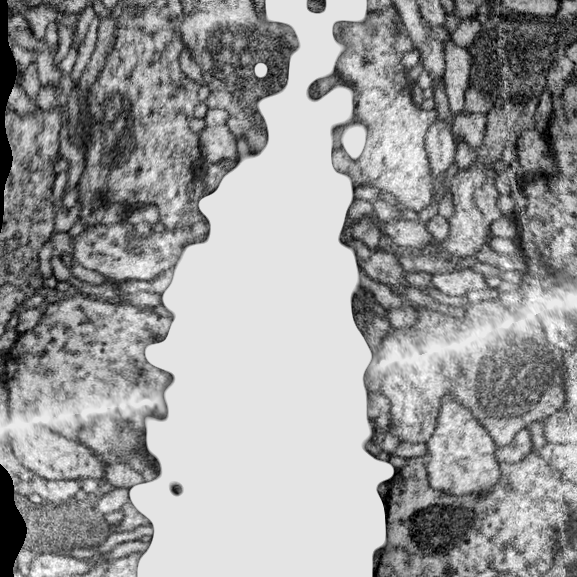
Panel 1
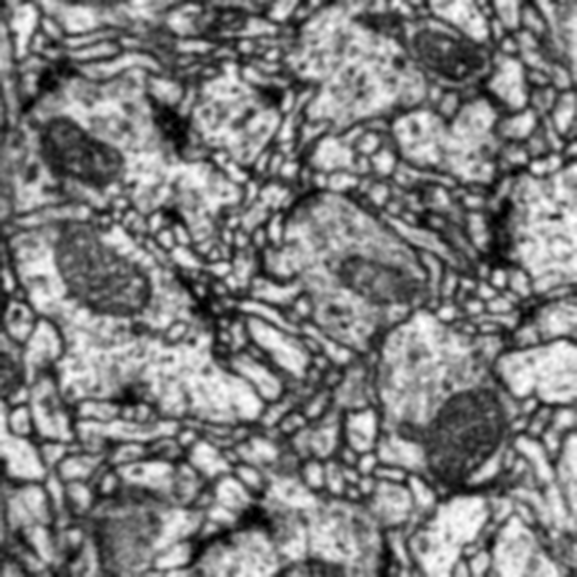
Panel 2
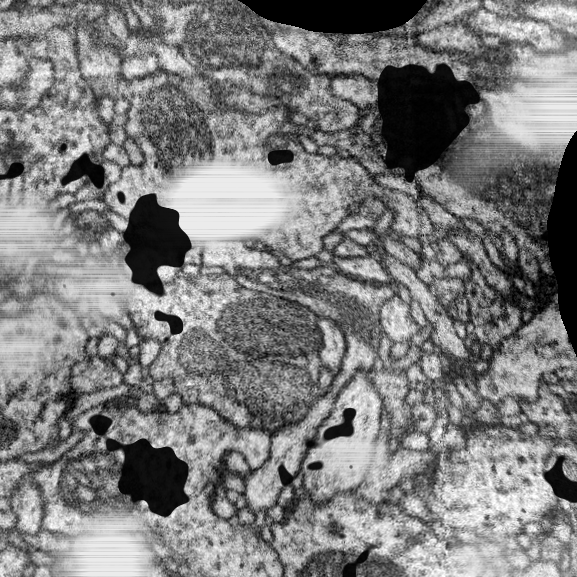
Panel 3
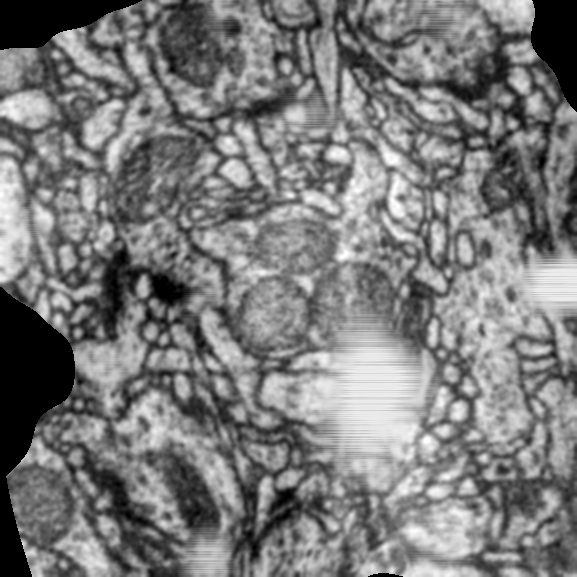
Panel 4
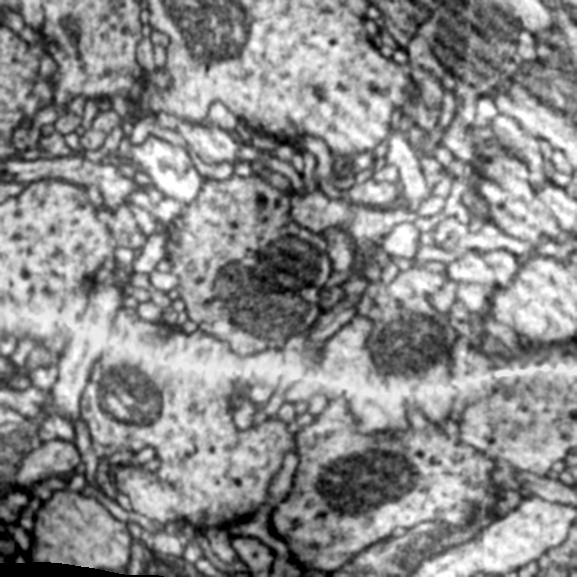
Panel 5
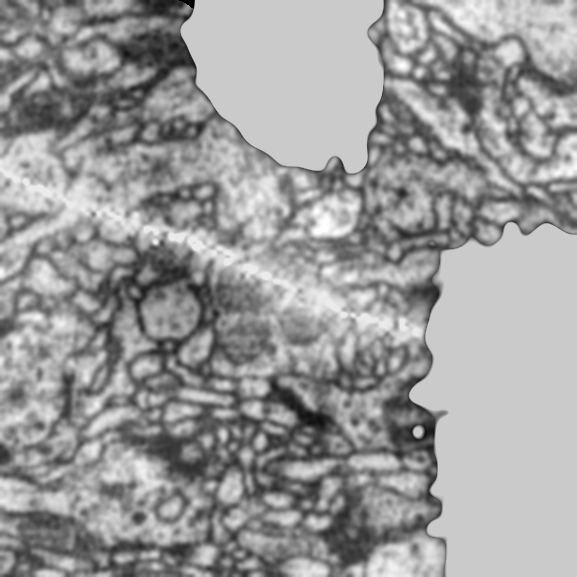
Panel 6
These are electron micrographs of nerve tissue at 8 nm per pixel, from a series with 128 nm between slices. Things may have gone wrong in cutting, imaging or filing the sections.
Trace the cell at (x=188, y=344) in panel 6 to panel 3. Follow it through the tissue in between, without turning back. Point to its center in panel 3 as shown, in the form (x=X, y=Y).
(x=333, y=338)

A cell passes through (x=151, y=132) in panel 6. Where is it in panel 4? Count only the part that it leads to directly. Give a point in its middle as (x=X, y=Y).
(x=538, y=410)

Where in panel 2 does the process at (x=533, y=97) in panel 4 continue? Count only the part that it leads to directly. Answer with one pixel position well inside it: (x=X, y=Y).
(x=19, y=317)

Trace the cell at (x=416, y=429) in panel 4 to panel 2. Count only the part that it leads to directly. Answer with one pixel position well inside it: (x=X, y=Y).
(x=361, y=429)

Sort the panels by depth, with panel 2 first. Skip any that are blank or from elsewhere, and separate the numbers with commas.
2, 1, 5, 3, 4, 6

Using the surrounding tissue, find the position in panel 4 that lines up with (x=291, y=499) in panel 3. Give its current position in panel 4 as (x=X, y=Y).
(x=198, y=383)

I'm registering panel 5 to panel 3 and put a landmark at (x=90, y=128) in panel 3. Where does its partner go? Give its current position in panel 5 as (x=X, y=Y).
(x=125, y=25)

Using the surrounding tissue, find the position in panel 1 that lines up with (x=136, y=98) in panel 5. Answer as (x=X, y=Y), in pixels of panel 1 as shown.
(x=183, y=187)

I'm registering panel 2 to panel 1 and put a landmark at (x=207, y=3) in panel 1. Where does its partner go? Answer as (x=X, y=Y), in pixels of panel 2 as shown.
(x=25, y=240)

